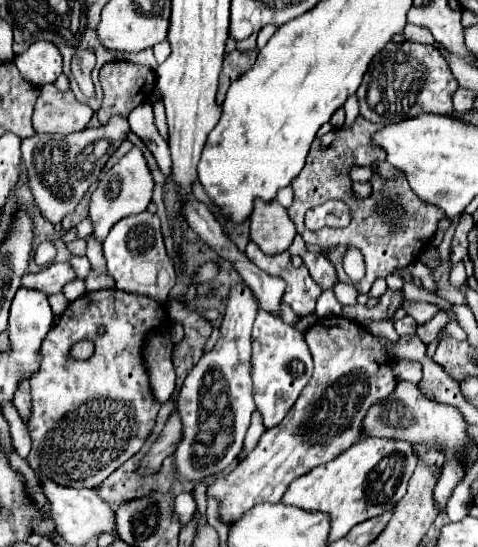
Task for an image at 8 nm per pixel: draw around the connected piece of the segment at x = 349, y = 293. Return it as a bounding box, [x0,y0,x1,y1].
[334,282,358,306]

